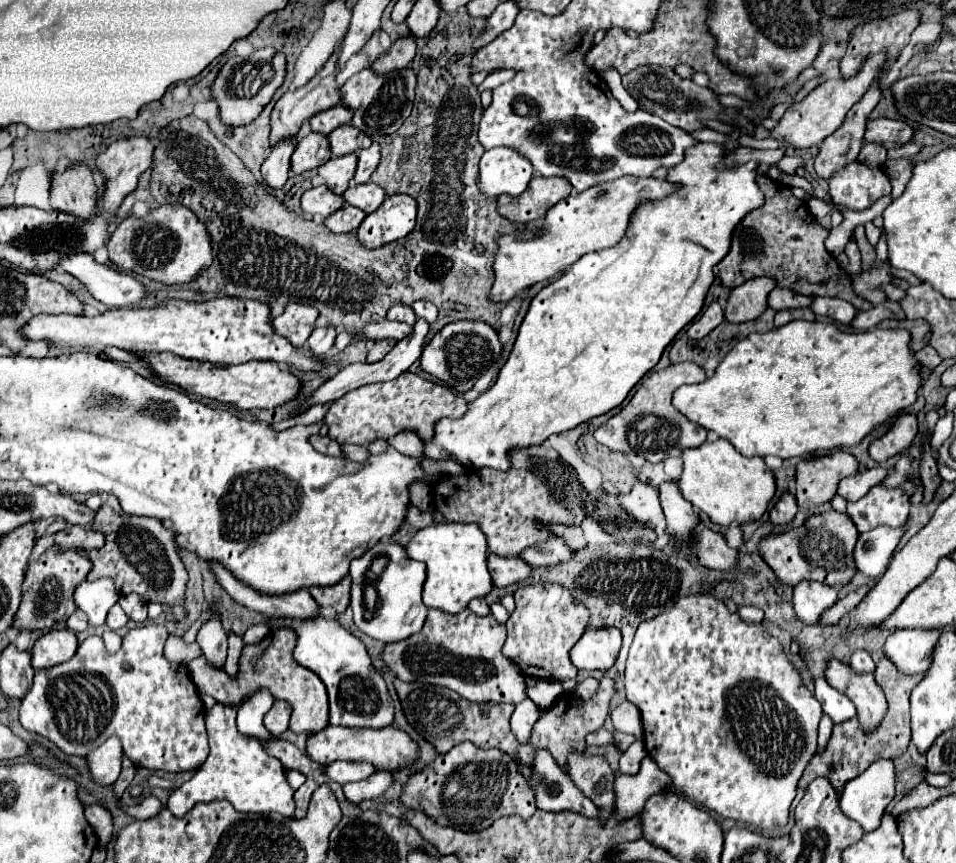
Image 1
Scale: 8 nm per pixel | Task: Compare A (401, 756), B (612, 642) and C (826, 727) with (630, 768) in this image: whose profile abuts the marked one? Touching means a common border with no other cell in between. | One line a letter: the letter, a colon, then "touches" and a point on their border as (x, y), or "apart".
A: apart
B: apart
C: apart

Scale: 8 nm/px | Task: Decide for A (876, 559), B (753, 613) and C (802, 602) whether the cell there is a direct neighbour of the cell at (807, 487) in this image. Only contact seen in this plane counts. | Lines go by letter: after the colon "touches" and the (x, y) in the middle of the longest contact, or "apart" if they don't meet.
A: apart
B: apart
C: apart

